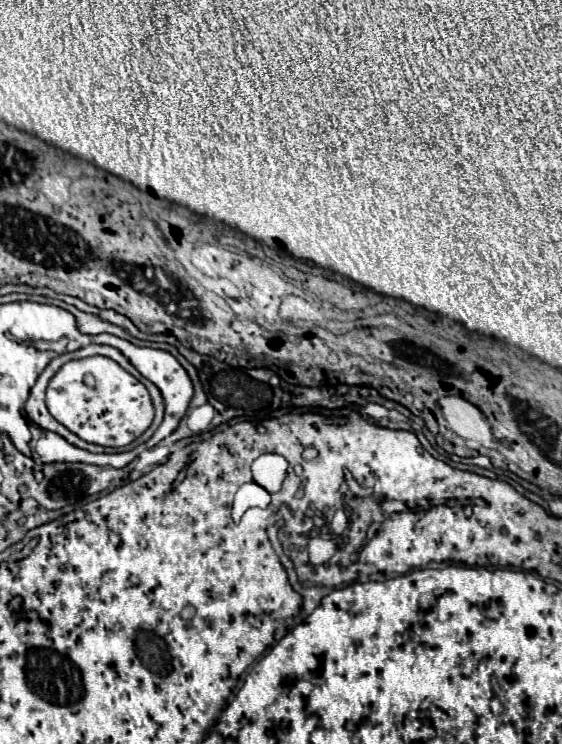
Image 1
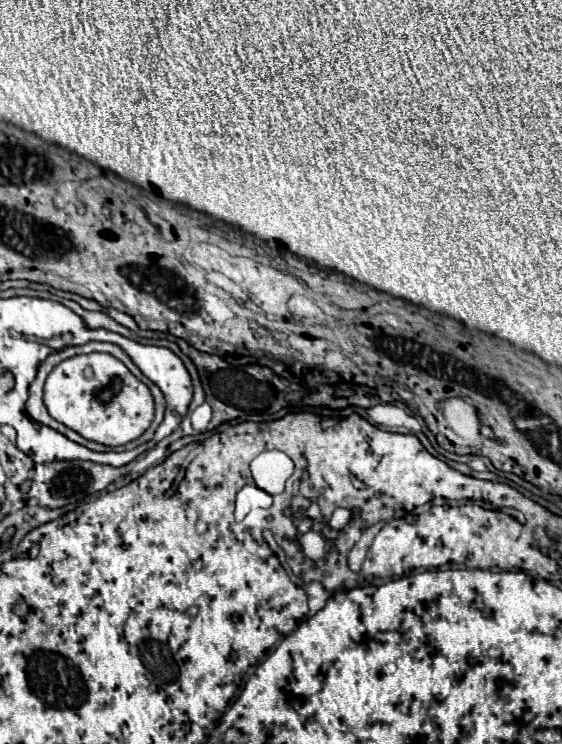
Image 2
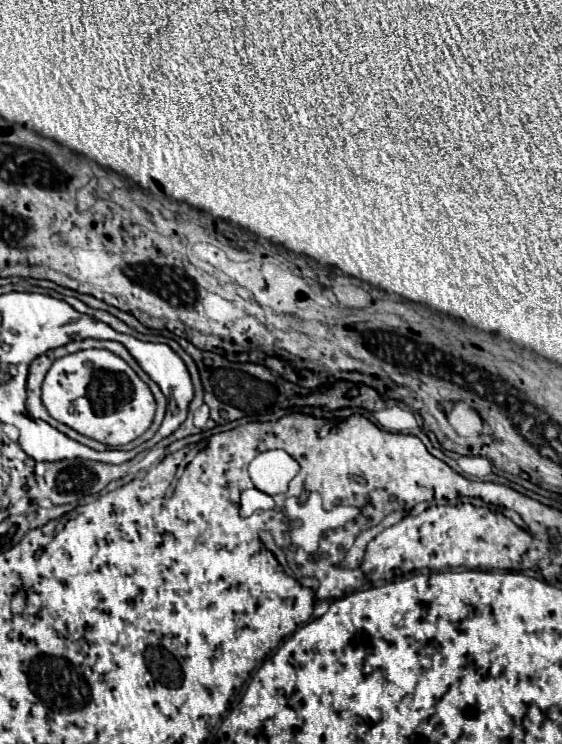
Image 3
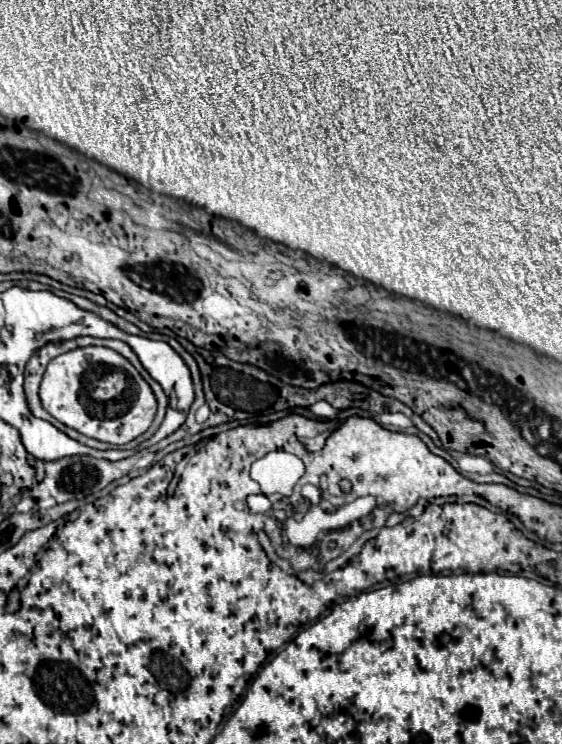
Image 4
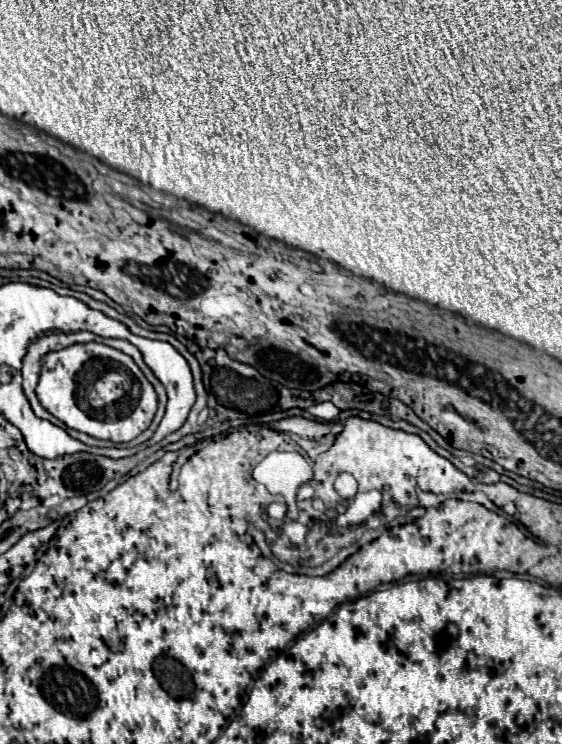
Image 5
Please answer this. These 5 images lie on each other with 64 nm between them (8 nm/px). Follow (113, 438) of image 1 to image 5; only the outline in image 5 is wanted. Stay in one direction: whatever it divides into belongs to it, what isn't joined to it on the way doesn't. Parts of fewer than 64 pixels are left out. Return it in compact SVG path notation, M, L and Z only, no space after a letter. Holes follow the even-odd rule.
M98 342L72 344L58 352L48 352L42 362L36 396L68 428L112 442L130 442L142 434L158 408L154 388L134 360Z

